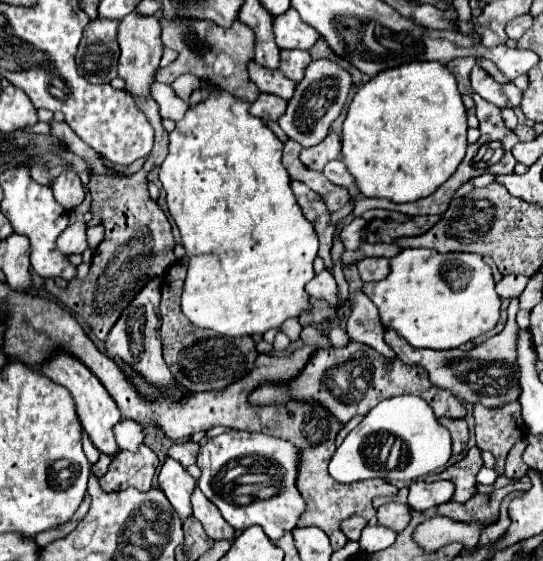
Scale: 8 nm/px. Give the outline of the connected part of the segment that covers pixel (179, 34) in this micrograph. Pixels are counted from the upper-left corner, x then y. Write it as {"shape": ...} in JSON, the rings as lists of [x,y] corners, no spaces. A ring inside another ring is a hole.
{"shape":[[[161,18],[161,28],[163,28],[163,44],[167,48],[173,48],[179,52],[179,58],[169,64],[167,68],[155,72],[155,82],[169,84],[177,76],[189,72],[195,74],[201,80],[209,80],[217,84],[219,88],[225,88],[233,92],[235,96],[255,102],[257,96],[261,94],[255,84],[251,84],[249,74],[247,74],[247,64],[253,60],[255,54],[255,32],[241,24],[239,20],[227,30],[217,24],[211,24],[209,20],[165,20]]]}

